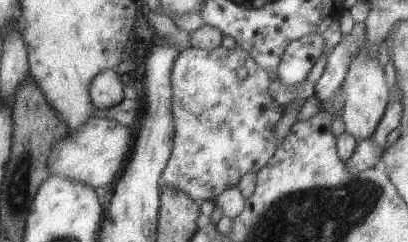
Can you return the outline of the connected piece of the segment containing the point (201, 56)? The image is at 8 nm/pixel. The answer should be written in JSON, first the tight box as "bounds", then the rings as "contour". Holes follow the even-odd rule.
{"bounds":[160,46,282,201],"contour":[[[222,46],[212,51],[187,47],[178,53],[173,61],[169,77],[171,85],[171,116],[173,123],[172,151],[160,174],[161,189],[170,189],[186,194],[192,201],[214,201],[226,188],[234,187],[238,180],[247,173],[254,173],[274,155],[278,144],[274,139],[273,129],[281,118],[282,106],[268,94],[272,77],[261,70],[242,48],[226,50]],[[244,66],[248,76],[240,80],[236,68]]]}

